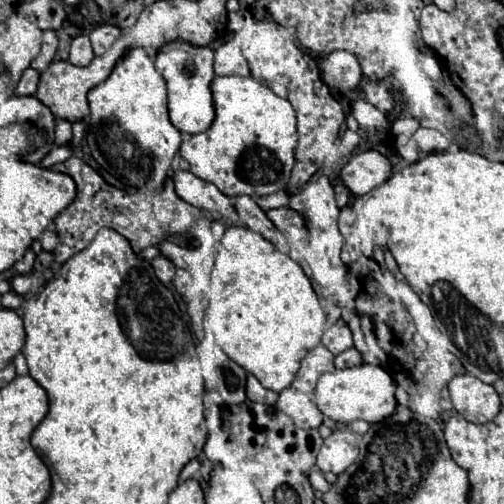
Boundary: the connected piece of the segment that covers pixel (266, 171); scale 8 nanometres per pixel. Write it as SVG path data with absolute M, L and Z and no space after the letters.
M218 75L212 81L212 103L214 119L208 129L186 135L180 145L180 157L190 163L190 171L204 181L214 183L224 195L238 197L250 195L260 197L282 189L294 167L294 145L296 145L296 115L288 99L278 97L266 85L258 83L250 75Z

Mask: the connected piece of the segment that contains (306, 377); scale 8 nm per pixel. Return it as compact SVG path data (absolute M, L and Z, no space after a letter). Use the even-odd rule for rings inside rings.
M318 345L312 351L308 351L306 357L302 359L302 363L300 363L300 369L298 369L296 377L294 377L292 387L302 391L304 395L312 395L318 377L322 373L334 369L332 359L334 359L334 355L326 347L322 347L322 345Z

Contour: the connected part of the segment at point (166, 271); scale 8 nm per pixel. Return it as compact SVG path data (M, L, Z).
M156 257L150 265L154 267L154 273L156 273L156 277L158 277L162 283L170 283L170 281L174 279L176 267L174 267L166 257Z

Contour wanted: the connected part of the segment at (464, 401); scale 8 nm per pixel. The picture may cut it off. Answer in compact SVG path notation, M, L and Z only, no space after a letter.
M458 373L448 383L448 393L454 409L472 423L488 423L496 417L500 395L492 385L482 383L470 373Z

